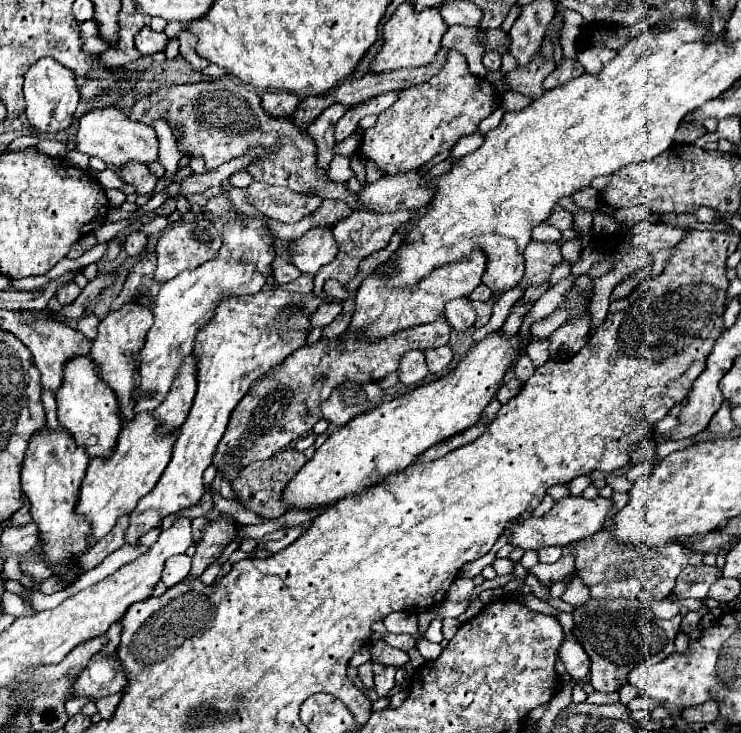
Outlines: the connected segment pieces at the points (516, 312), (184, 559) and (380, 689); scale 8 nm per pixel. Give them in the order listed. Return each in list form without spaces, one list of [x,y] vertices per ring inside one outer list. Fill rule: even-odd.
[[[526,302],[522,304],[514,304],[512,306],[512,310],[510,310],[510,316],[506,318],[506,322],[504,322],[504,326],[502,326],[502,334],[506,334],[506,336],[512,336],[512,334],[516,334],[518,330],[520,330],[520,324],[522,324],[522,318],[524,318],[524,314],[526,314],[526,308],[532,308],[532,304],[528,306]]]
[[[178,554],[178,556],[172,556],[166,560],[164,572],[162,572],[162,582],[166,584],[166,588],[176,586],[178,582],[182,582],[188,576],[190,562],[192,562],[192,558],[188,558],[186,554]]]
[[[386,666],[382,674],[376,674],[374,676],[374,690],[378,692],[380,698],[386,698],[386,694],[394,688],[394,674],[396,674],[396,666]]]

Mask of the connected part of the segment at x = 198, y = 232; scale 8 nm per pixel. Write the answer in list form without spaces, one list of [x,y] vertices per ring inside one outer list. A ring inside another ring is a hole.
[[[206,218],[196,220],[196,222],[184,222],[184,224],[168,226],[156,244],[156,258],[158,258],[156,280],[164,284],[164,282],[176,278],[184,270],[194,270],[194,268],[202,266],[204,262],[208,262],[216,256],[220,246],[222,246],[220,230]]]

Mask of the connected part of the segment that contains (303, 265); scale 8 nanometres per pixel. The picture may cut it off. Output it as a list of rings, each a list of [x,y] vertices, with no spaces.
[[[310,228],[302,238],[290,246],[292,264],[304,274],[316,274],[322,266],[330,264],[338,254],[338,242],[332,228]]]

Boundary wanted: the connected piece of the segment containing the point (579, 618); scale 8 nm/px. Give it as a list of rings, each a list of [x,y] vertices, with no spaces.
[[[590,598],[586,604],[572,610],[572,634],[590,658],[590,684],[598,692],[618,692],[626,684],[628,672],[638,662],[660,662],[674,652],[674,638],[680,630],[682,618],[656,618],[638,598],[626,602],[624,598]]]

